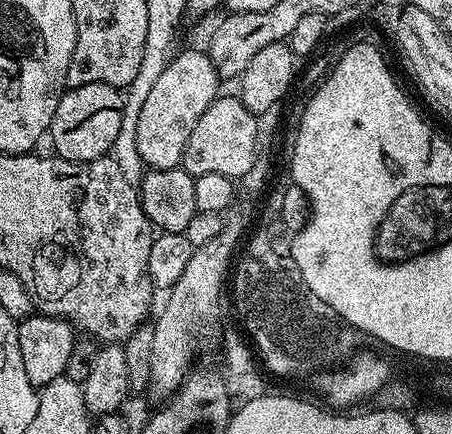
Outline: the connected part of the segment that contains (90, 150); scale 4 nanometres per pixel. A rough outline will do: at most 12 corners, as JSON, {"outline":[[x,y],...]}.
{"outline":[[64,91],[49,129],[54,155],[104,159],[121,131],[124,93]]}

